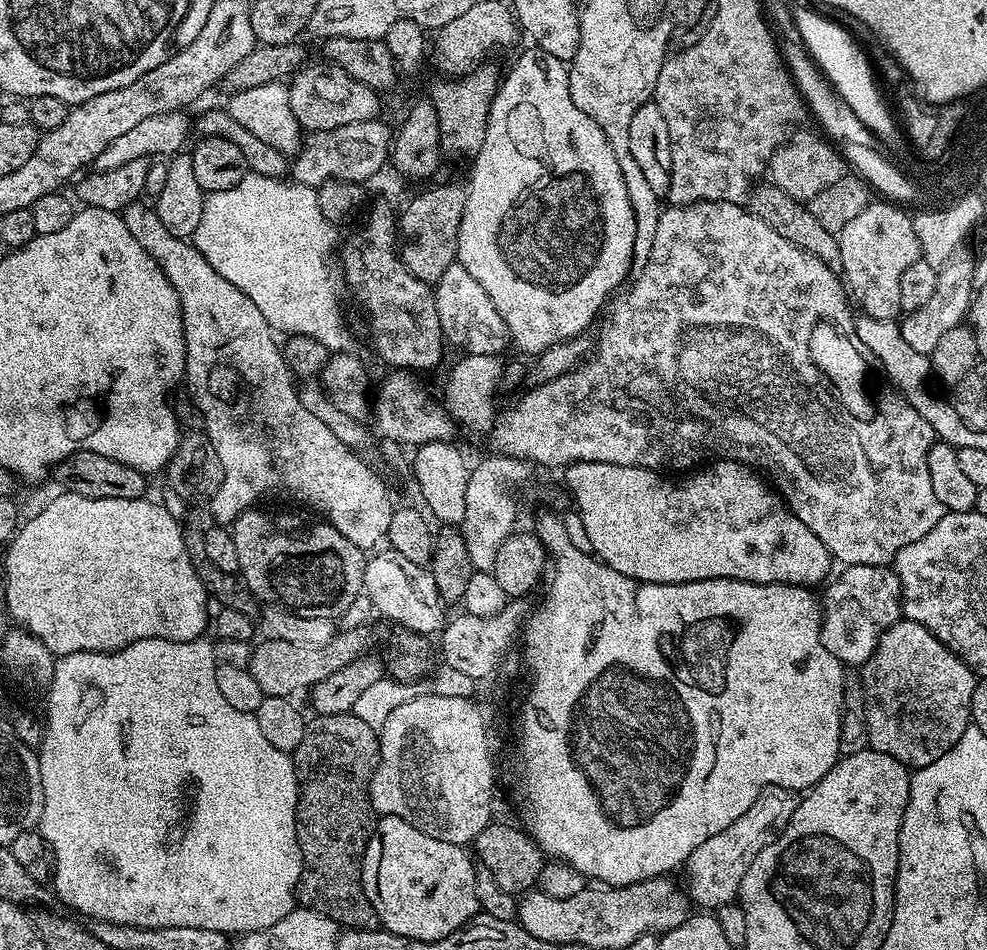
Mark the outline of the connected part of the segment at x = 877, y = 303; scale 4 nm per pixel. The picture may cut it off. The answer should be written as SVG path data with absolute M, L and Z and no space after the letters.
M869 202L862 214L857 214L838 234L840 241L839 271L851 299L866 316L896 320L902 309L899 282L906 268L921 259L922 249L915 236L913 217L903 207L892 202Z

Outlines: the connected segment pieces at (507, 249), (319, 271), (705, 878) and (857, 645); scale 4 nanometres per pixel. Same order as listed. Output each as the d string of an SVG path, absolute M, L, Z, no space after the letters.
M539 51L536 56L524 52L516 60L516 65L500 81L496 89L496 97L492 100L488 115L486 138L480 151L476 153L472 164L472 177L466 180L466 206L462 214L458 240L456 242L456 260L470 270L477 282L490 294L490 302L494 302L494 310L508 327L509 337L524 352L539 354L545 352L552 344L561 344L563 340L577 339L592 324L592 319L600 312L604 303L609 303L608 295L623 282L629 279L628 272L633 271L632 255L634 254L634 210L630 210L630 194L626 194L626 181L622 179L622 169L618 166L618 158L614 158L614 150L610 150L610 142L606 134L578 106L574 106L574 98L570 98L568 85L568 69L565 61L554 58L554 54Z
M249 172L230 190L207 193L202 222L198 222L198 230L190 240L226 282L234 282L258 306L262 318L277 333L308 336L328 348L329 353L342 352L349 347L352 336L344 325L328 261L337 247L337 229L323 217L317 189L288 182Z
M767 788L738 818L730 822L726 830L714 834L714 838L706 838L702 846L698 846L690 854L686 865L688 884L686 891L693 905L701 904L701 909L715 910L723 904L733 903L739 897L742 878L746 878L746 870L750 870L750 862L758 858L766 846L770 846L784 832L790 822L798 803L797 793L789 788Z
M849 564L843 571L836 581L833 579L823 589L820 637L822 646L826 646L841 664L863 666L870 654L874 654L881 634L901 619L900 583L895 571L888 566Z

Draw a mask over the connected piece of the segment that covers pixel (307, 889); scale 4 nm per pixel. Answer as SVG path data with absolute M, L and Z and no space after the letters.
M352 711L316 716L305 723L302 742L298 742L290 755L296 768L296 783L300 786L300 796L296 799L296 841L302 861L300 880L296 883L299 903L305 908L326 914L337 926L375 932L381 927L381 922L370 898L366 898L362 866L366 846L378 819L377 813L372 810L372 798L368 795L372 773L380 761L378 732L366 726L366 722L362 722Z

